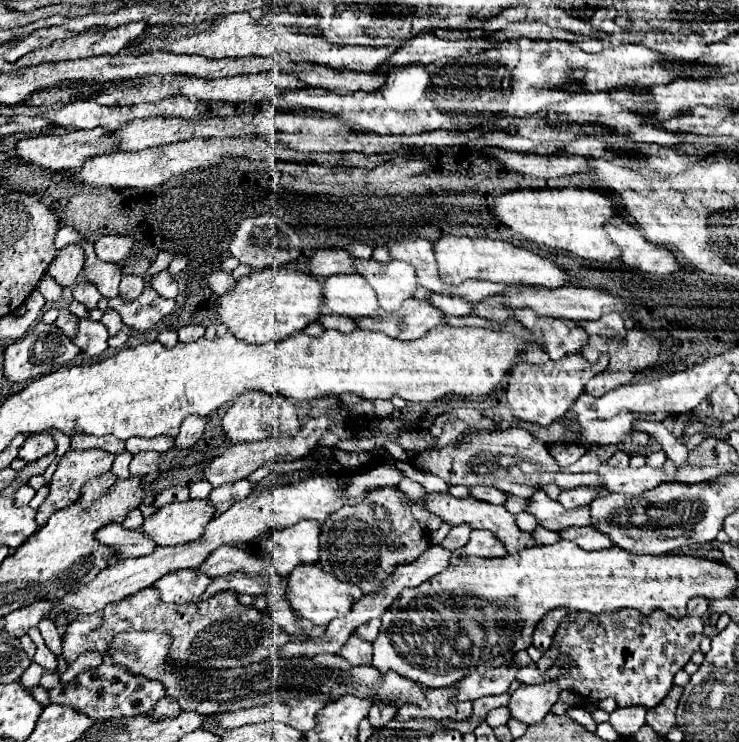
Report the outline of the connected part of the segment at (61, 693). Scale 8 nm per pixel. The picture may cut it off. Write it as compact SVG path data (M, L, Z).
M105 659L99 667L87 669L79 673L69 683L59 683L49 689L51 703L69 705L79 713L91 715L93 719L111 719L111 717L135 717L135 715L151 715L157 701L165 699L165 687L159 681L151 681L147 677L131 675L125 667L115 665L111 659Z

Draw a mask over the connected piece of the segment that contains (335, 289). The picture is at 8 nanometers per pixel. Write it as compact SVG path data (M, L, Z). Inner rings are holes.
M335 275L325 279L325 305L331 313L353 321L371 317L379 309L379 301L363 275Z

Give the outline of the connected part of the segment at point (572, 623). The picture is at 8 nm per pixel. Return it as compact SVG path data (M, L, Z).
M701 597L691 599L683 619L667 619L661 611L645 617L635 609L621 609L619 613L603 615L569 613L555 633L555 645L539 659L539 669L543 671L549 665L559 663L565 655L569 657L567 661L571 671L569 675L555 679L563 685L563 689L573 689L591 701L611 697L619 707L641 705L651 709L667 697L673 687L675 673L683 669L693 653L699 651L699 643L703 639L701 615L707 607L709 601Z

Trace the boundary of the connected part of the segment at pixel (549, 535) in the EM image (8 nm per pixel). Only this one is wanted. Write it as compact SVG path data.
M542 526L536 527L532 532L533 538L539 545L551 545L560 540L559 533L545 529Z

